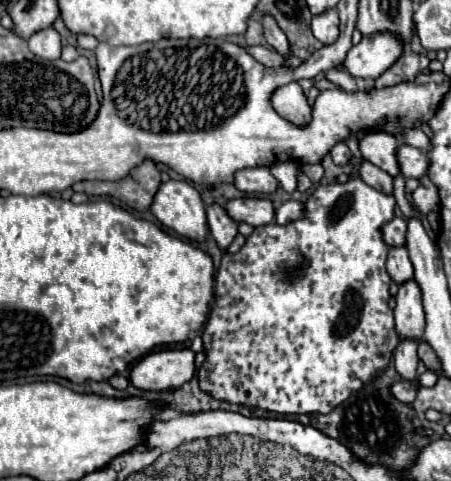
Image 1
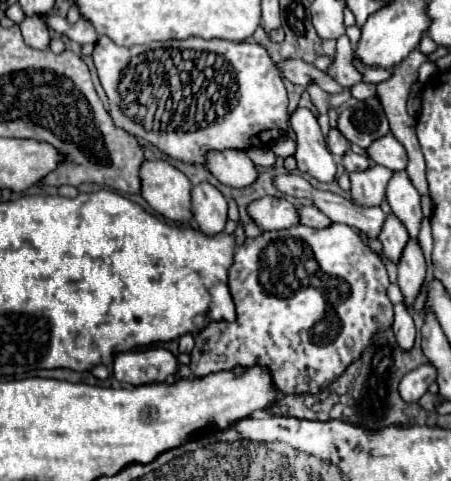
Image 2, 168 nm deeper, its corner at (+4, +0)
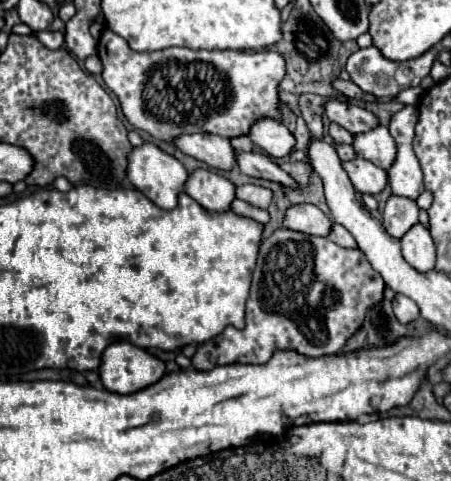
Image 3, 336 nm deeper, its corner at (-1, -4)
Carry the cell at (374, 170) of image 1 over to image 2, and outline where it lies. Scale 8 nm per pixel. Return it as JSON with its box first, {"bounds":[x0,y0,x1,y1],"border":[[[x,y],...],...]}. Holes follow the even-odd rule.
{"bounds":[340,148,370,172],"border":[[[350,148],[346,150],[346,154],[340,158],[342,166],[346,168],[346,172],[356,172],[356,170],[366,170],[370,166],[370,160],[364,154],[356,154]]]}

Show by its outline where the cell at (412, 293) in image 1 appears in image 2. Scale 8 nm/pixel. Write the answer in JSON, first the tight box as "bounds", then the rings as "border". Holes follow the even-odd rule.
{"bounds":[398,238,426,304],"border":[[[414,238],[408,240],[398,260],[398,286],[404,294],[404,304],[414,302],[424,278],[426,278],[426,260],[420,242]]]}

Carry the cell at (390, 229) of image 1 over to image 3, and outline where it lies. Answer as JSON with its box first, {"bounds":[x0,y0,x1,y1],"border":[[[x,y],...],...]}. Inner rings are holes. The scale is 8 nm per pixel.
{"bounds":[237,152,299,190],"border":[[[241,152],[241,154],[237,154],[237,166],[247,176],[265,178],[265,180],[277,182],[277,184],[281,184],[285,188],[291,188],[291,190],[299,188],[299,184],[295,182],[295,178],[291,178],[285,170],[281,170],[277,164],[273,164],[269,160],[269,156],[255,154],[255,152],[249,152],[249,154]]]}

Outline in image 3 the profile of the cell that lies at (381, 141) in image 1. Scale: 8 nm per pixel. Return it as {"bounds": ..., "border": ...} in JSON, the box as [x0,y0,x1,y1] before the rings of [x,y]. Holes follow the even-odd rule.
{"bounds":[325,100,379,136],"border":[[[329,100],[325,104],[325,114],[329,116],[331,122],[343,126],[353,136],[363,134],[363,132],[369,132],[369,130],[373,130],[373,128],[379,126],[379,118],[373,112],[369,112],[367,108],[355,106],[351,102]]]}

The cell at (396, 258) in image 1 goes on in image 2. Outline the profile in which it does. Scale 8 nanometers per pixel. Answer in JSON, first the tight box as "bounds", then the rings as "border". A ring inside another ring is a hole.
{"bounds":[378,214,410,262],"border":[[[388,214],[386,224],[382,226],[382,232],[380,232],[378,238],[380,238],[382,246],[384,246],[386,258],[390,258],[392,262],[398,262],[410,236],[406,232],[406,226],[398,218],[394,214]]]}

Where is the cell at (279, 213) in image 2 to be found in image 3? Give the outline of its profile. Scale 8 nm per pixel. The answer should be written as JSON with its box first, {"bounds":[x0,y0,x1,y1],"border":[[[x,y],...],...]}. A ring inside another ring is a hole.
{"bounds":[283,204,331,236],"border":[[[297,204],[285,210],[283,226],[313,236],[327,236],[331,230],[331,220],[313,204]]]}

